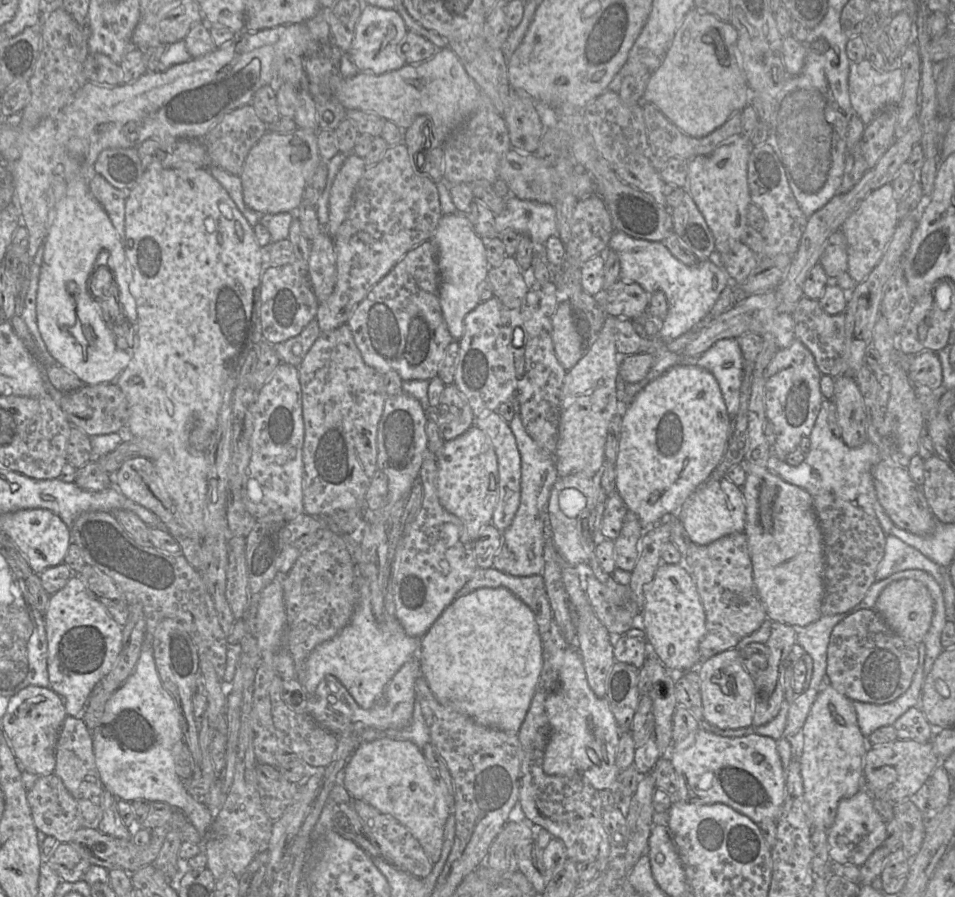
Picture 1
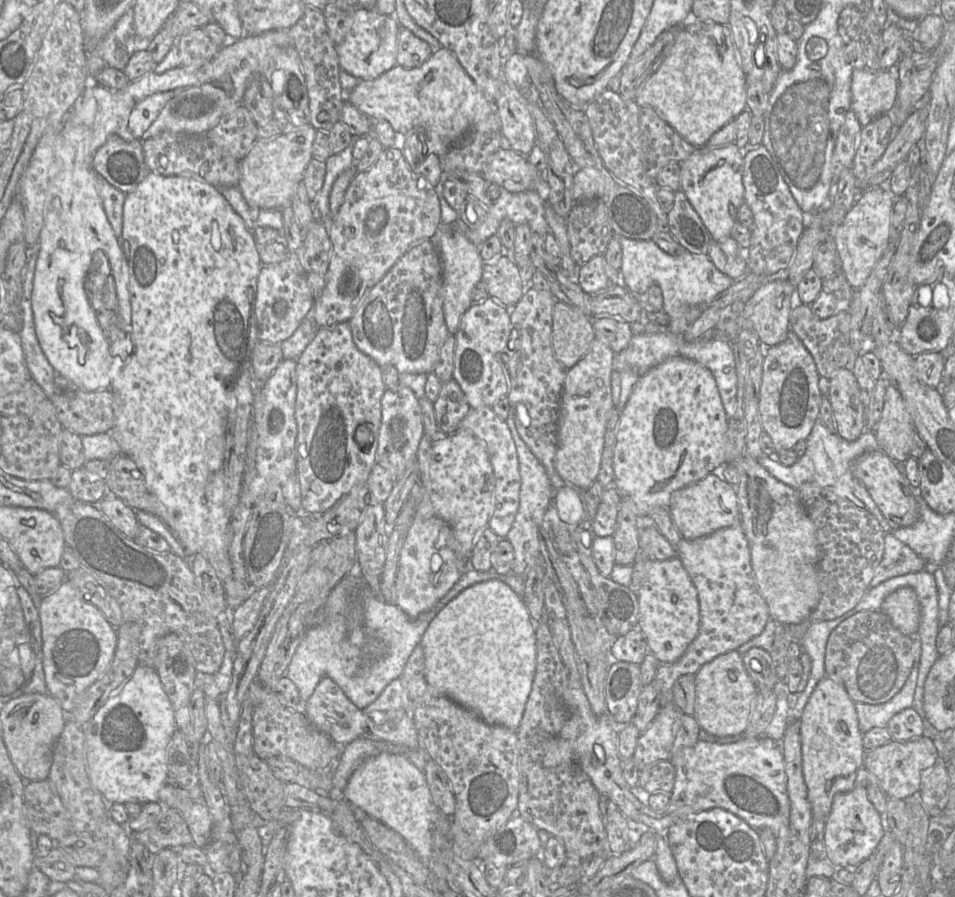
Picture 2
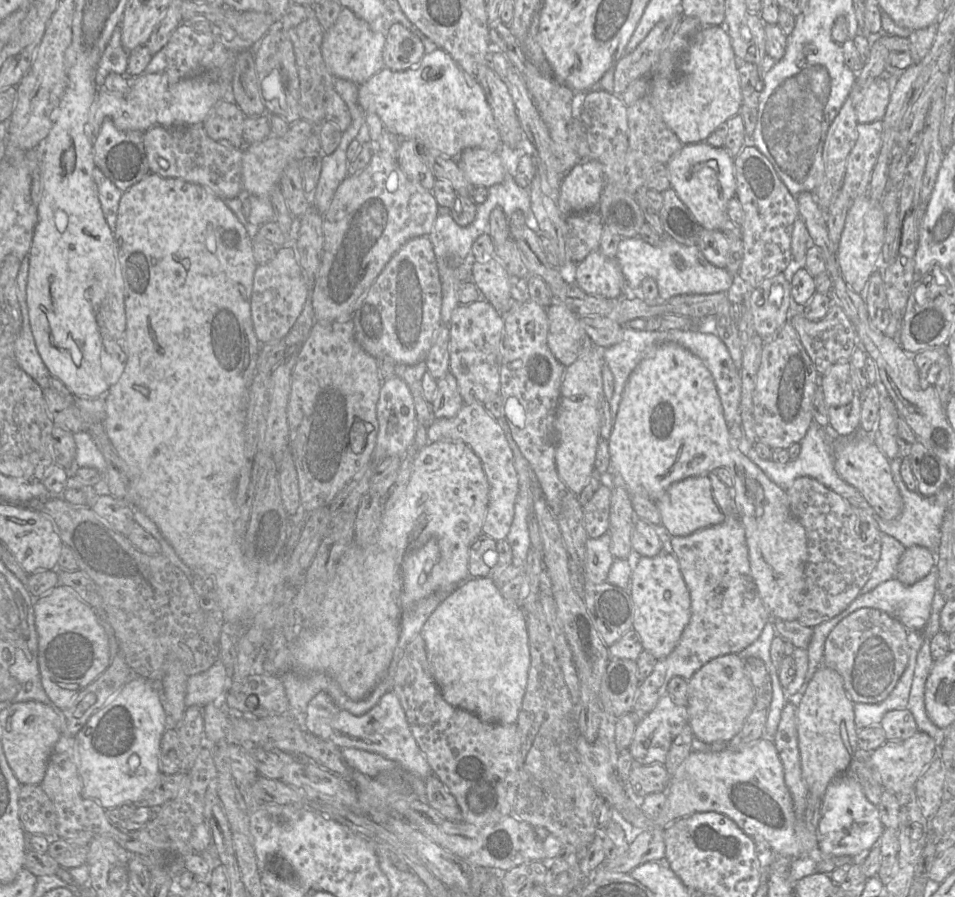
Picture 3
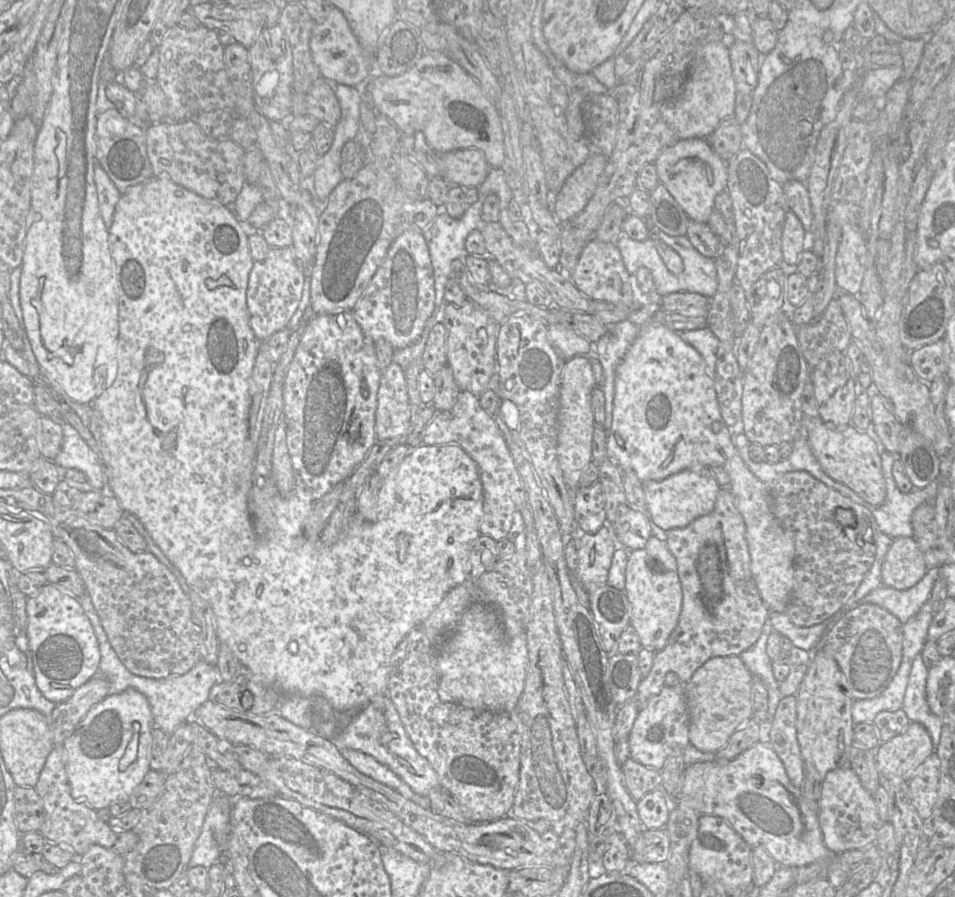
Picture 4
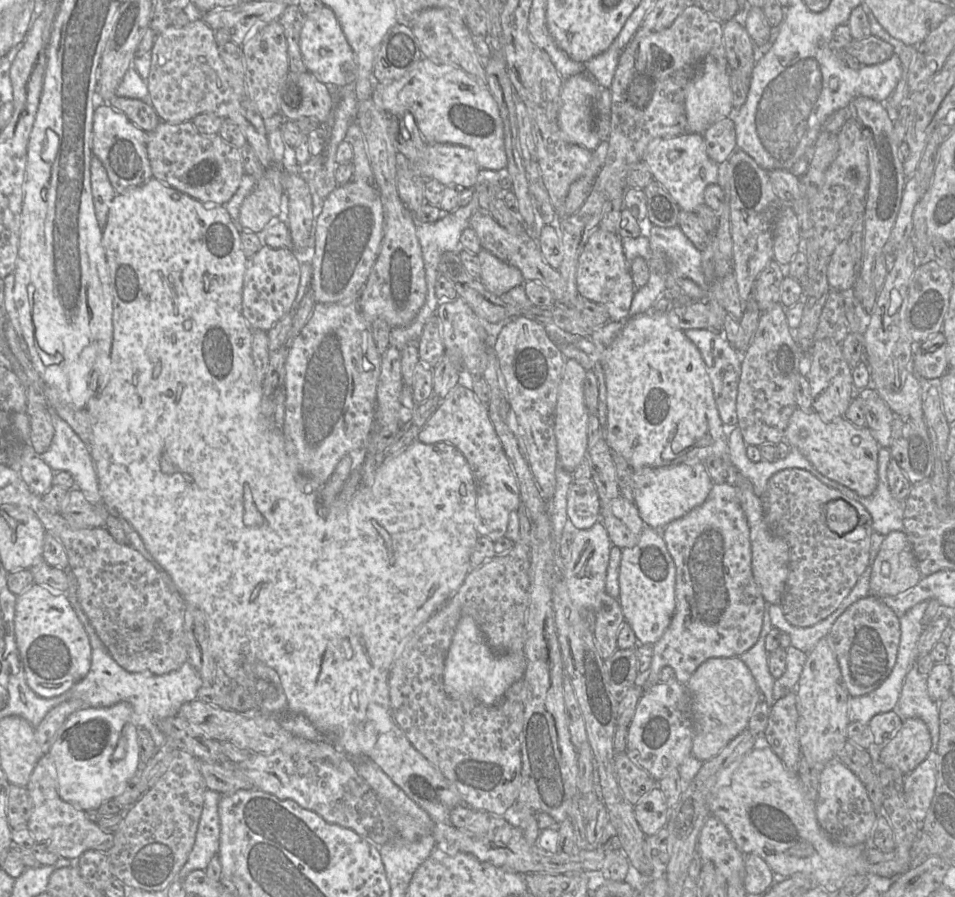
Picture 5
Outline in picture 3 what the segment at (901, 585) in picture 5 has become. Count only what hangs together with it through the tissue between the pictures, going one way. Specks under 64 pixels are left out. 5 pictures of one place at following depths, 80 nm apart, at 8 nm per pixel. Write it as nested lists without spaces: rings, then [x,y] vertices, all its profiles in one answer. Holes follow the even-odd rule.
[[[922,546],[906,548],[897,565],[895,578],[906,586],[915,584],[931,571],[935,557],[935,554]]]

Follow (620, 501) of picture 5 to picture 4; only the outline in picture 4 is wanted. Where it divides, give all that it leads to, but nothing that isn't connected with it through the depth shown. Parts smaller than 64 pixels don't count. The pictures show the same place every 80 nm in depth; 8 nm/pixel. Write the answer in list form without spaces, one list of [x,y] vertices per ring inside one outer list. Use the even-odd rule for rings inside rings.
[[[626,504],[619,509],[613,532],[619,547],[629,551],[643,549],[652,536],[651,520],[646,512],[633,510]]]

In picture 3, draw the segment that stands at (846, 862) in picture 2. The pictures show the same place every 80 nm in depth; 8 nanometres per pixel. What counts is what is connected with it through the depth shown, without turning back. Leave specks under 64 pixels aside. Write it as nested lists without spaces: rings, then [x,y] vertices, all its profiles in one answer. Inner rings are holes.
[[[840,777],[828,785],[822,797],[818,825],[818,849],[823,856],[863,858],[878,842],[884,829],[877,806],[867,799],[855,777]]]

